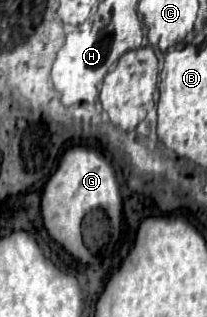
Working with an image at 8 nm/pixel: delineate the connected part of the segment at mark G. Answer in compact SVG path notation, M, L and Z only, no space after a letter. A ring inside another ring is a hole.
M84 145L70 147L68 151L64 151L58 169L44 185L42 219L52 239L56 239L70 255L78 257L82 263L90 263L92 255L82 241L80 225L84 215L96 207L104 209L108 215L116 215L116 223L122 225L122 199L120 199L114 169L98 149L84 147Z

